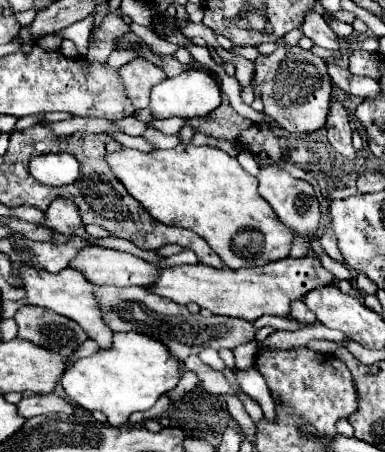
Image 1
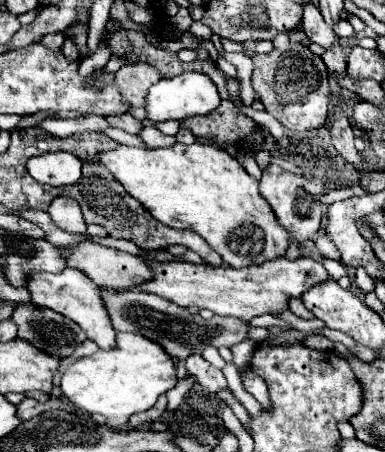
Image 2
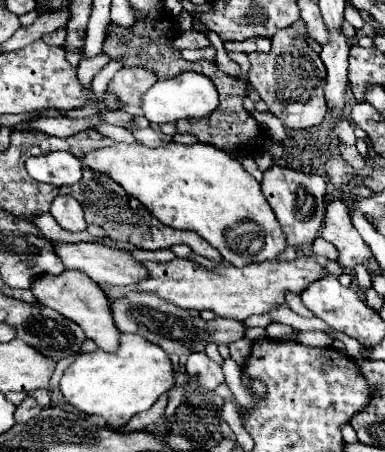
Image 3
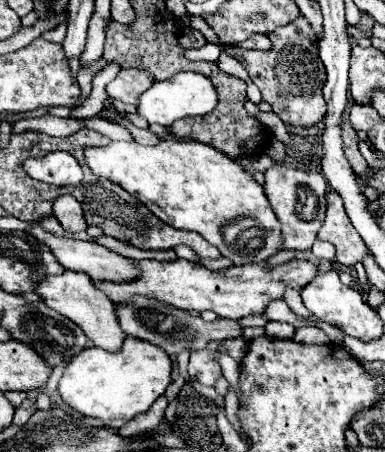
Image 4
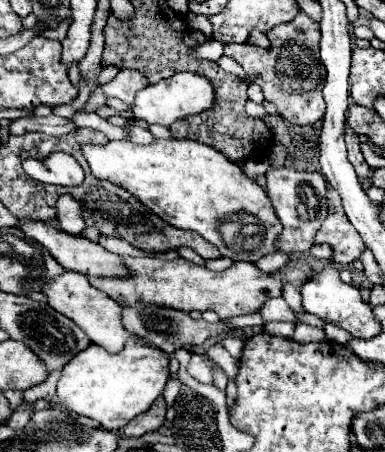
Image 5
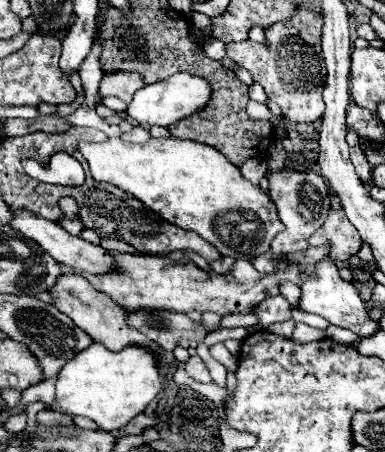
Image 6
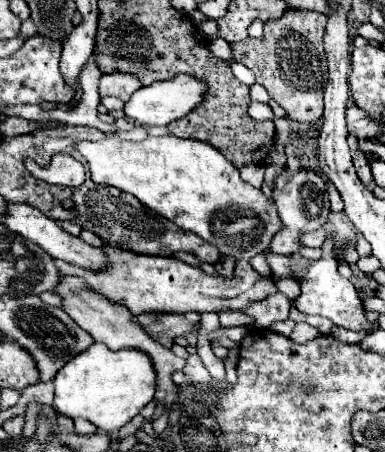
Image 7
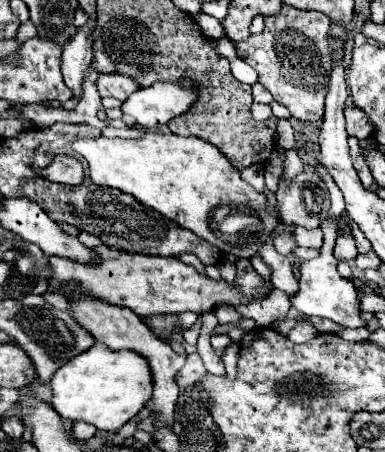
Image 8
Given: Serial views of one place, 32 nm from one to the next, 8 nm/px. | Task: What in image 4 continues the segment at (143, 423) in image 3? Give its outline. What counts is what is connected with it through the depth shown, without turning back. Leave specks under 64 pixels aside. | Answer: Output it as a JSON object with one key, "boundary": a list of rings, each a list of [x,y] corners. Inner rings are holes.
{"boundary":[[[160,396],[156,400],[156,404],[152,404],[152,408],[148,412],[142,412],[138,416],[134,416],[124,428],[118,430],[120,436],[136,436],[136,434],[146,434],[152,432],[164,418],[164,410],[168,406],[166,396]]]}

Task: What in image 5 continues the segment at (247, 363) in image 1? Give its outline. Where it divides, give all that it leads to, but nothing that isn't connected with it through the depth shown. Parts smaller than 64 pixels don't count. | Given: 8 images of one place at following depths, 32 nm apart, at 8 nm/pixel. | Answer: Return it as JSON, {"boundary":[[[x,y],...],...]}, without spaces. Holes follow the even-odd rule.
{"boundary":[[[224,338],[224,340],[221,341],[221,344],[234,358],[236,358],[236,360],[240,360],[240,358],[242,358],[242,350],[244,350],[244,338]]]}

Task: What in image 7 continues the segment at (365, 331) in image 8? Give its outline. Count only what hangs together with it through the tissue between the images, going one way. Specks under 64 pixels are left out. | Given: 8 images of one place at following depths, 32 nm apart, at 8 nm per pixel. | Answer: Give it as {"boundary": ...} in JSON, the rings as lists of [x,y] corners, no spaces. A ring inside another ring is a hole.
{"boundary":[[[334,326],[328,334],[330,334],[330,336],[334,336],[334,338],[338,338],[340,342],[348,342],[348,344],[358,344],[358,342],[364,338],[364,334],[362,334],[362,332],[352,332],[352,330],[336,328],[336,326]]]}

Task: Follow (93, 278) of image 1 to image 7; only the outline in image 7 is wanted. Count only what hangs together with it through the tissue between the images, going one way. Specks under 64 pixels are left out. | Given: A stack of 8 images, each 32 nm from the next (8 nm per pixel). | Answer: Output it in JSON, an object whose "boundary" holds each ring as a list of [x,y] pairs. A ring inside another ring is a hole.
{"boundary":[[[8,204],[8,214],[6,214],[6,220],[4,224],[20,234],[24,240],[30,240],[34,244],[38,244],[44,252],[48,252],[52,258],[56,260],[64,260],[68,264],[74,264],[78,268],[84,268],[84,270],[92,270],[92,272],[98,272],[98,270],[104,270],[108,266],[108,258],[104,256],[104,250],[102,248],[96,248],[96,246],[90,246],[86,242],[82,242],[78,236],[70,236],[68,232],[64,232],[60,228],[58,222],[50,220],[50,218],[44,218],[42,212],[38,212],[36,208],[28,206],[28,204]]]}

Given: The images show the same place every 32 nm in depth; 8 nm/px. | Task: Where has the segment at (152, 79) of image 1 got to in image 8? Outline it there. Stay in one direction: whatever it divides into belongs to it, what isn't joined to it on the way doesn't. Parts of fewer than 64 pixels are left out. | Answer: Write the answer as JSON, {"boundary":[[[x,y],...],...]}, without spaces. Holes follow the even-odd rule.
{"boundary":[[[114,74],[114,76],[100,76],[98,78],[98,92],[100,96],[114,96],[118,100],[128,100],[128,96],[132,92],[136,92],[140,86],[134,78],[130,76],[122,76],[122,74]]]}

